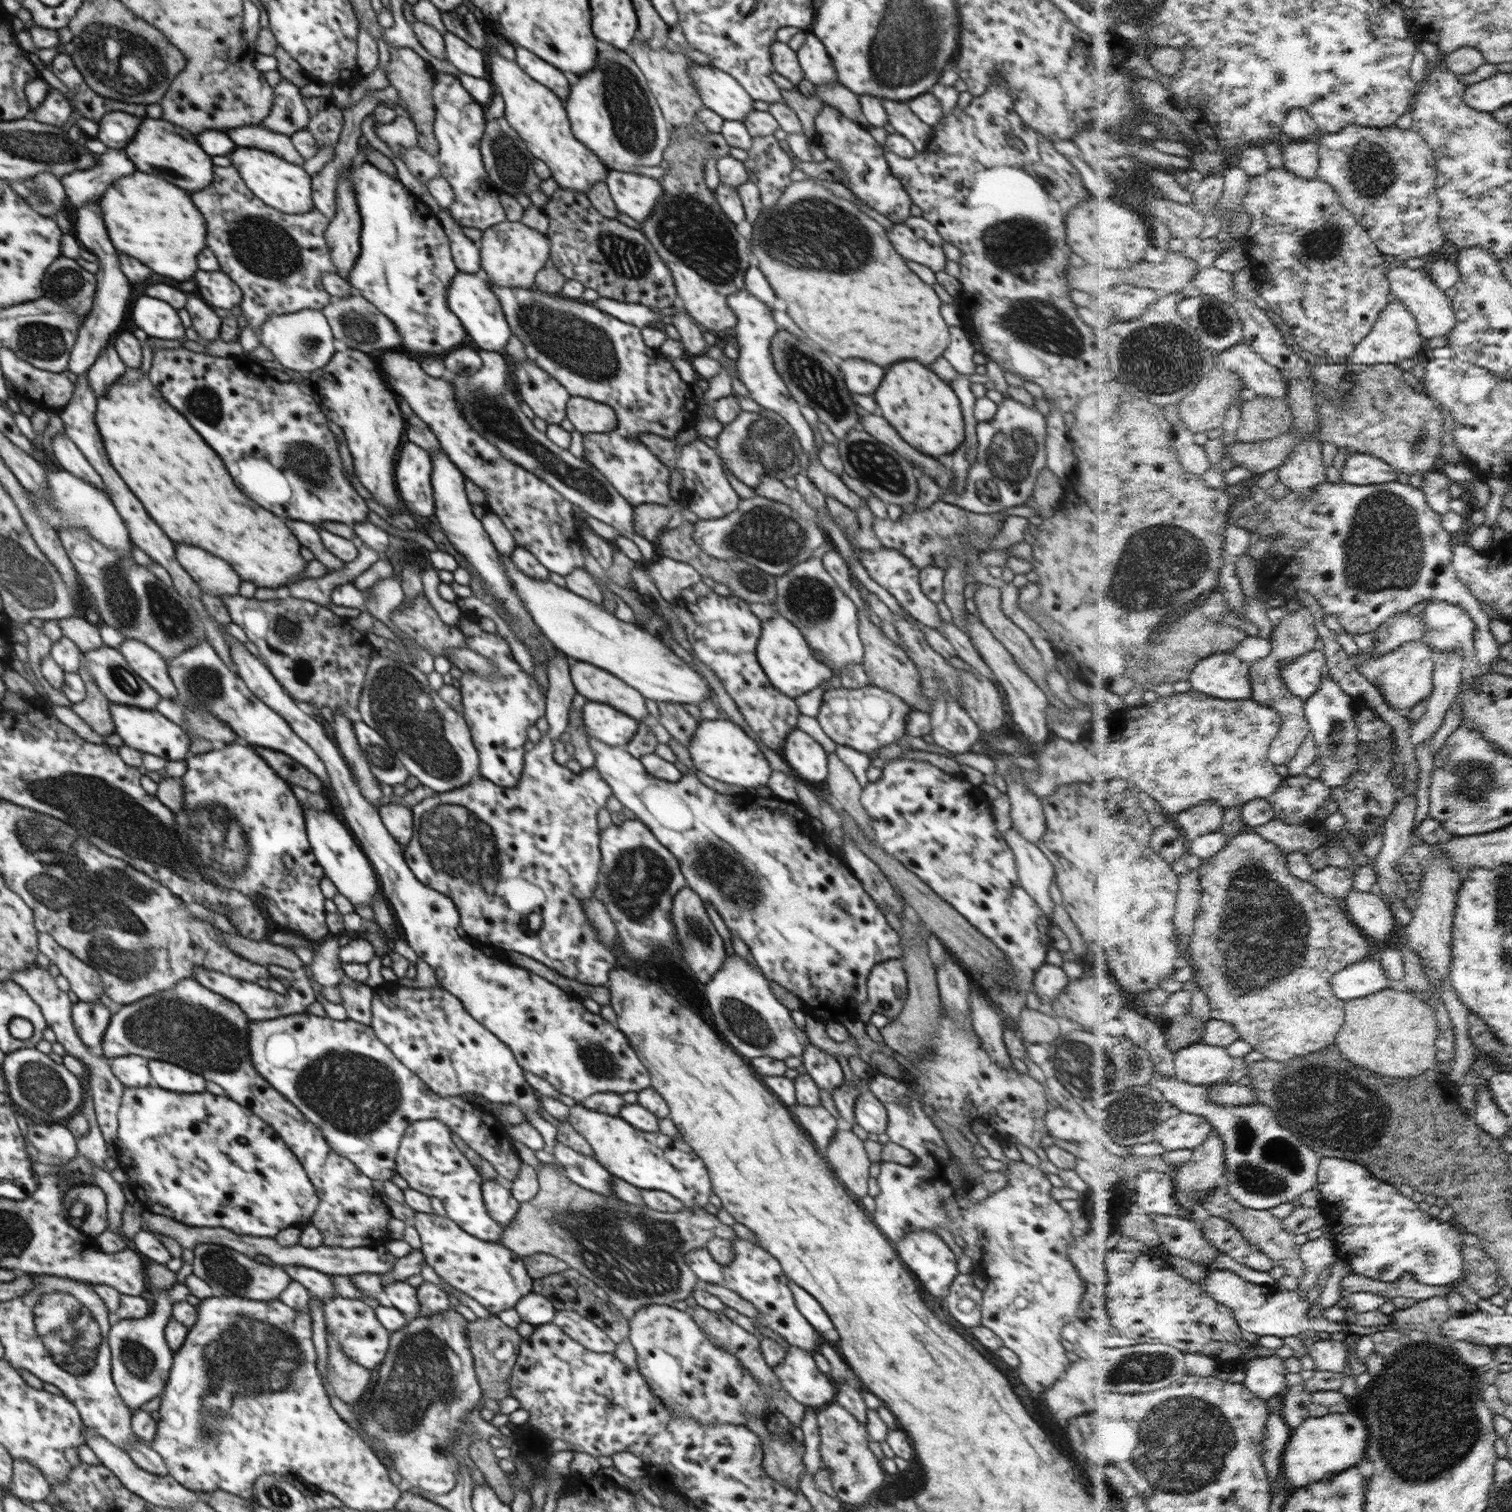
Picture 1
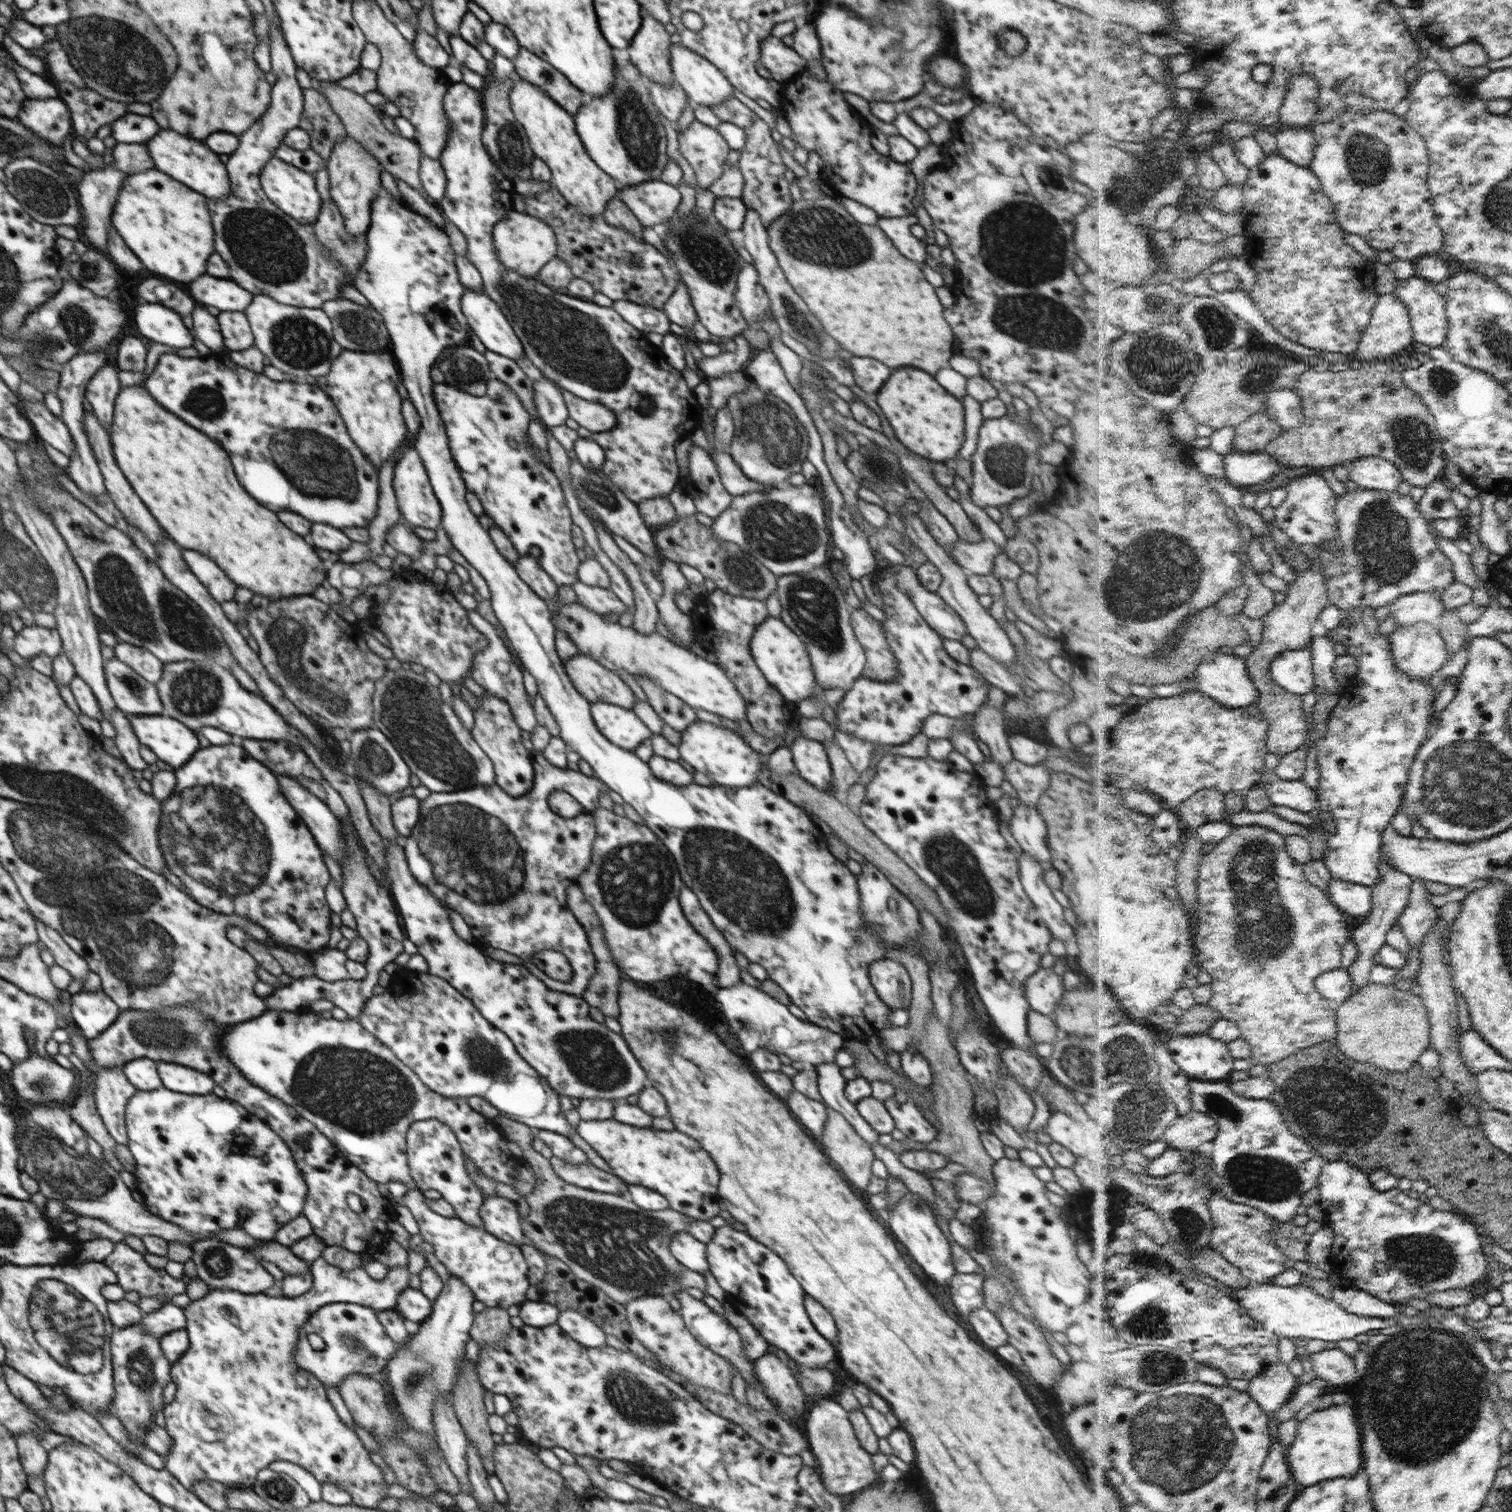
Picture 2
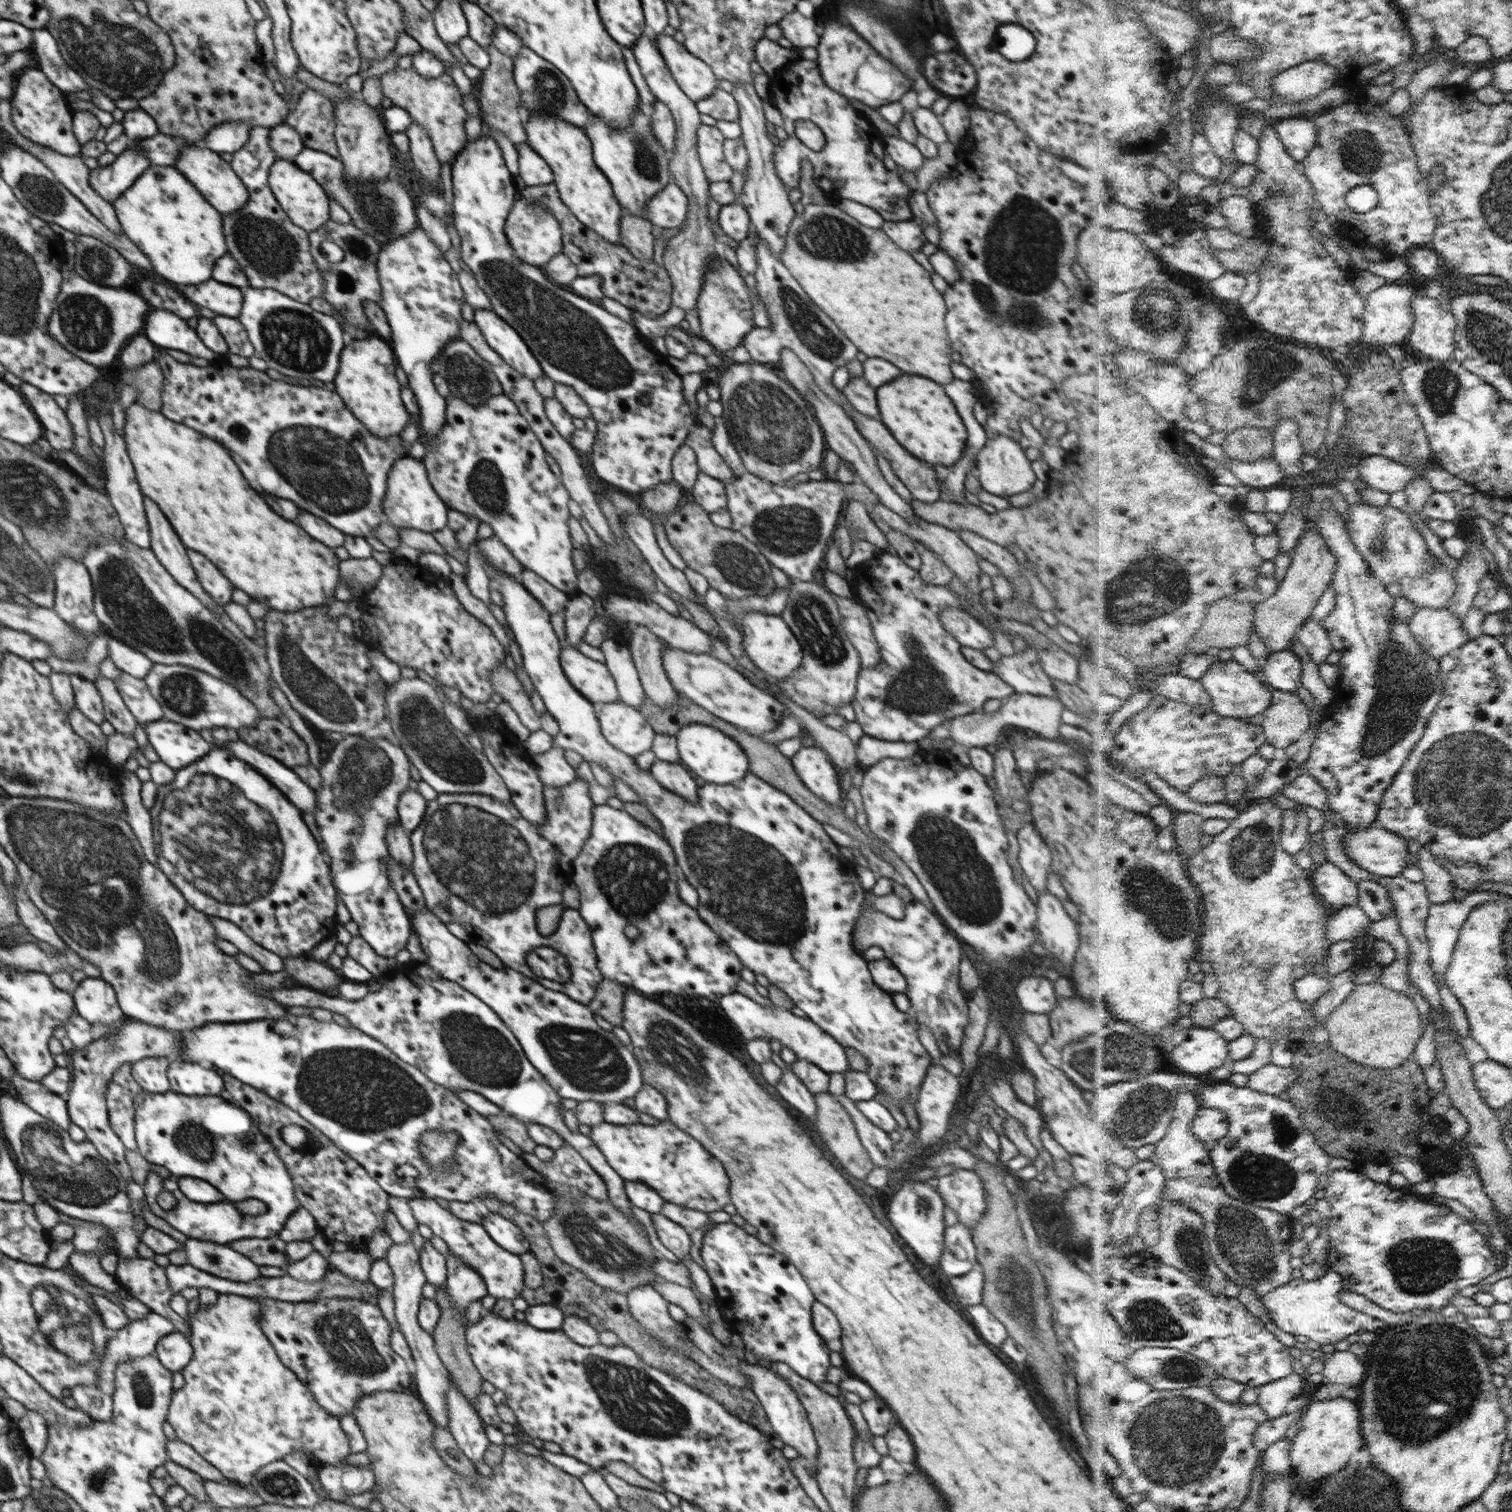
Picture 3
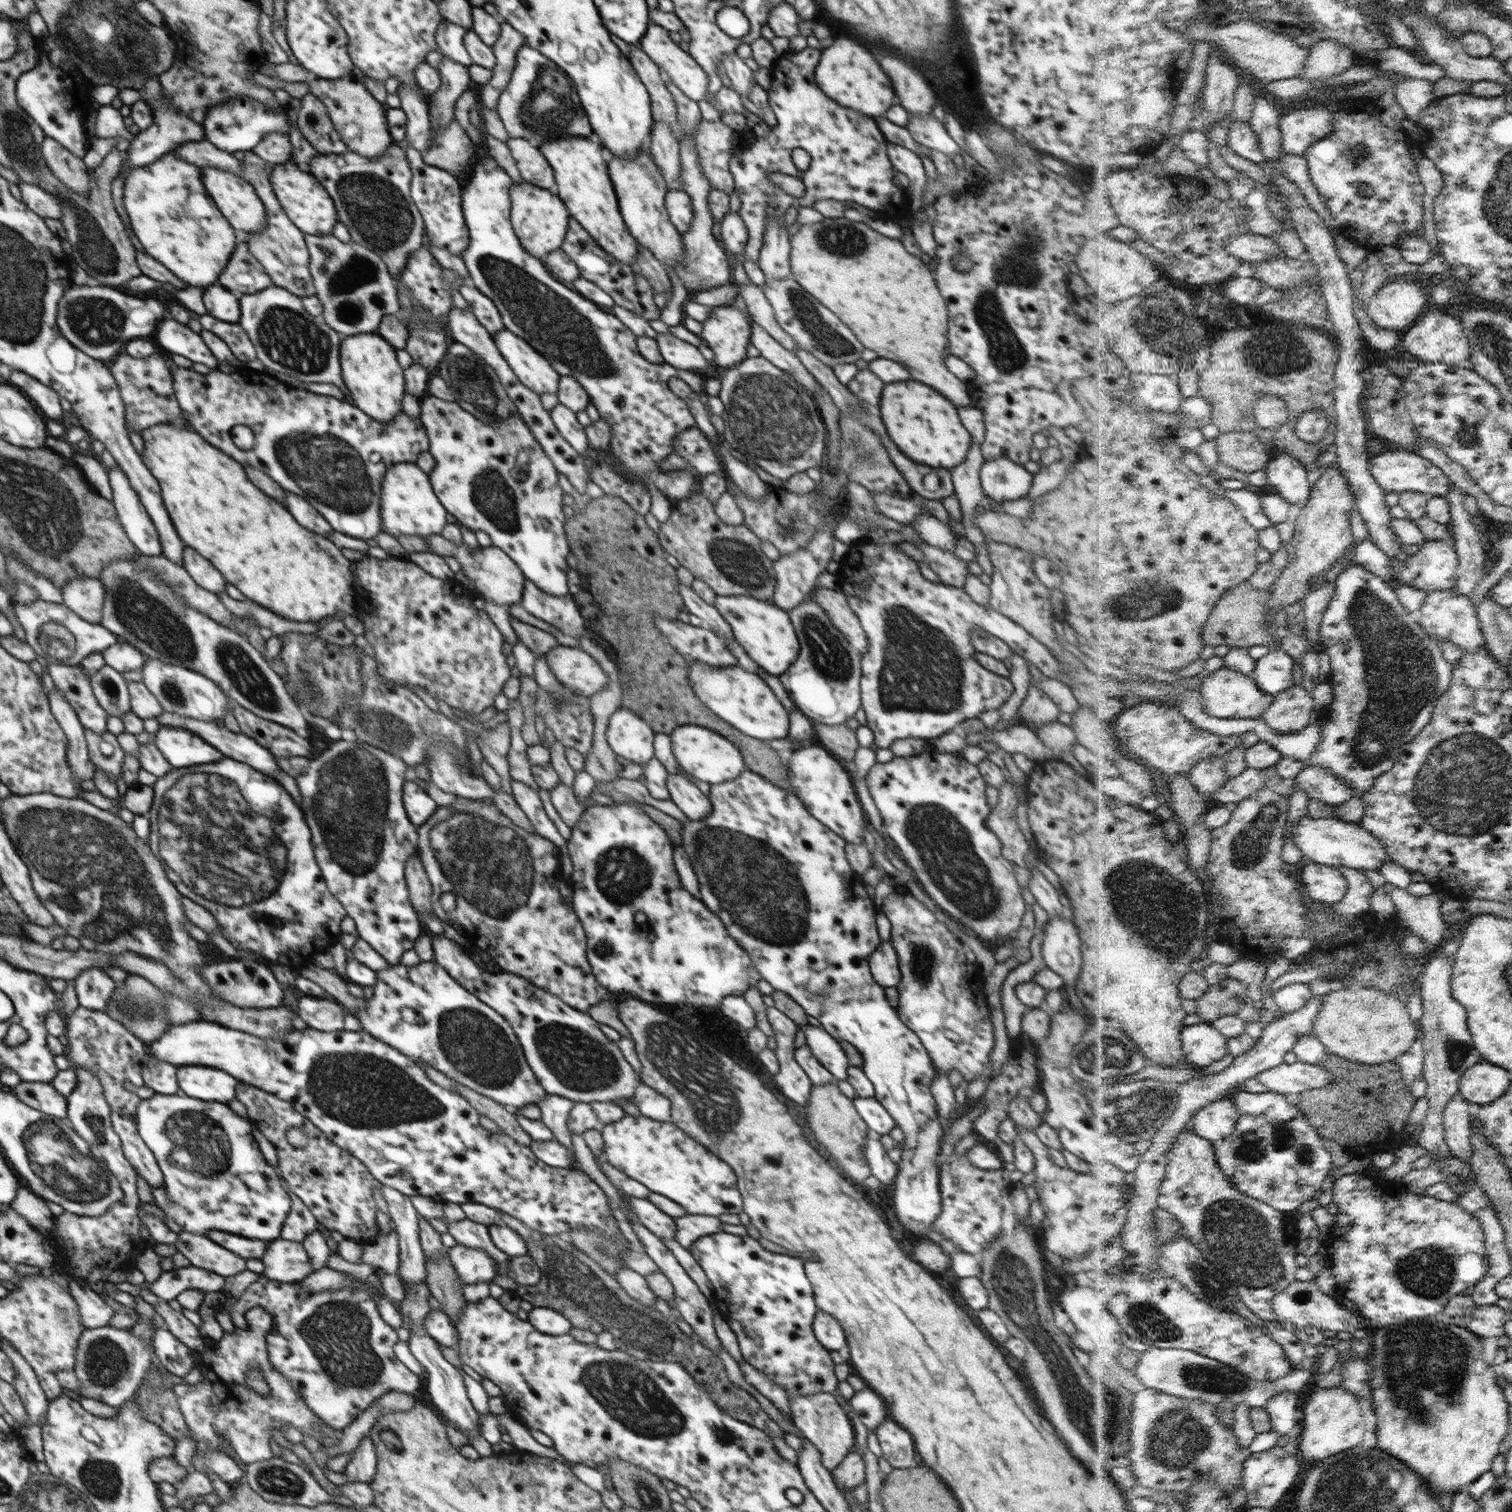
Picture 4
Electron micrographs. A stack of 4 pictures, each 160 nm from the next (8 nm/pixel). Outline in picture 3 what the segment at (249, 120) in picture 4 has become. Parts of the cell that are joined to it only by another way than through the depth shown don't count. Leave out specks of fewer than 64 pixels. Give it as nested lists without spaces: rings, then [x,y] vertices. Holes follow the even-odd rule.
[[[222,123],[213,126],[203,140],[203,145],[214,152],[234,152],[245,146],[250,138],[252,125],[248,123]]]

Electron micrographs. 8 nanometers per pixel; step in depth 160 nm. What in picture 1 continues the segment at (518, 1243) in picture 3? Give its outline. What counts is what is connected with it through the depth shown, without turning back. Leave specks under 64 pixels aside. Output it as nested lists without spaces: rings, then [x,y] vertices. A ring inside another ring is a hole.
[[[493,1178],[483,1181],[481,1193],[488,1214],[503,1228],[509,1226],[520,1206],[520,1203],[512,1196],[511,1190],[500,1185]]]

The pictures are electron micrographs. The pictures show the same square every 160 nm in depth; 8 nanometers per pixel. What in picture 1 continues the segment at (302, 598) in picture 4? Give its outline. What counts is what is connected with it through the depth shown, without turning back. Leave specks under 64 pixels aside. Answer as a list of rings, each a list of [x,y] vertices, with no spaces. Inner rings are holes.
[[[127,367],[109,391],[98,396],[95,421],[112,466],[118,470],[130,490],[144,504],[147,514],[150,514],[150,518],[164,530],[170,540],[174,543],[198,546],[209,554],[226,560],[242,581],[252,582],[258,589],[284,590],[290,582],[301,579],[307,562],[300,555],[300,542],[288,526],[272,512],[248,500],[234,486],[218,454],[206,444],[189,420],[168,404],[140,367]]]

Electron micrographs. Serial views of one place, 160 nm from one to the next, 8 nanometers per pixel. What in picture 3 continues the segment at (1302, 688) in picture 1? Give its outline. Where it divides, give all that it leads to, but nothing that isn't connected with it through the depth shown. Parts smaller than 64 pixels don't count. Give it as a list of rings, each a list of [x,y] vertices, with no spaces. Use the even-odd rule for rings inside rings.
[[[1292,649],[1274,652],[1263,666],[1264,680],[1273,688],[1296,693],[1303,684],[1304,663]]]

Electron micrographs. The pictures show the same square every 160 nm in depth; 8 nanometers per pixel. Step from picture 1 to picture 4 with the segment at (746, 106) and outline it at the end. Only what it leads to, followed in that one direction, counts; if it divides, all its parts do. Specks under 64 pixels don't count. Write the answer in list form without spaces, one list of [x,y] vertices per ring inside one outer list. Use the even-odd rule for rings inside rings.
[[[650,22],[640,46],[684,95],[696,103],[705,100],[710,84],[707,72],[679,47],[679,43],[670,39],[669,32],[662,26]]]

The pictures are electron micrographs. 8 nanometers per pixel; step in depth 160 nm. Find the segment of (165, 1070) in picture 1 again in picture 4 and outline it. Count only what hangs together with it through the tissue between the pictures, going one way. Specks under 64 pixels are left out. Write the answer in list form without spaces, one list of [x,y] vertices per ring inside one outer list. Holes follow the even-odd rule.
[[[190,1066],[190,1068],[178,1068],[178,1086],[181,1094],[194,1096],[200,1100],[214,1100],[227,1104],[236,1098],[236,1084],[230,1074],[220,1072],[216,1068],[202,1068],[202,1066]]]

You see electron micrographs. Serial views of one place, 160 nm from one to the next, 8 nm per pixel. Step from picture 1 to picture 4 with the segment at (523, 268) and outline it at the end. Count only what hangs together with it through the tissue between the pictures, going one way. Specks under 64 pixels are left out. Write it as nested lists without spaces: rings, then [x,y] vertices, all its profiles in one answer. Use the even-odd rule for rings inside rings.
[[[513,181],[509,188],[511,198],[511,223],[522,246],[536,258],[542,260],[549,252],[560,249],[564,242],[571,214],[563,200],[553,192],[531,182]]]

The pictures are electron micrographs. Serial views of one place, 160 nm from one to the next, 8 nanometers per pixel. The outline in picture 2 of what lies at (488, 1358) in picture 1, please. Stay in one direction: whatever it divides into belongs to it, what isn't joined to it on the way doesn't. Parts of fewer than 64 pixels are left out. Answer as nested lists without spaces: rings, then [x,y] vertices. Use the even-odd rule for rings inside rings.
[[[486,1307],[475,1315],[470,1336],[479,1344],[480,1349],[505,1339],[505,1334],[511,1329],[508,1311],[502,1307]]]

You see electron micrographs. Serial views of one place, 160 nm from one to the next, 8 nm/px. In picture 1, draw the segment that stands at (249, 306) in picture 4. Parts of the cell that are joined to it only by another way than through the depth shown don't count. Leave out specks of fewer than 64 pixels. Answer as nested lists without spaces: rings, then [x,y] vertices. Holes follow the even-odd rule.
[[[306,308],[290,314],[270,314],[260,331],[259,340],[272,352],[274,365],[284,370],[309,374],[326,366],[335,353],[335,336],[322,311]]]

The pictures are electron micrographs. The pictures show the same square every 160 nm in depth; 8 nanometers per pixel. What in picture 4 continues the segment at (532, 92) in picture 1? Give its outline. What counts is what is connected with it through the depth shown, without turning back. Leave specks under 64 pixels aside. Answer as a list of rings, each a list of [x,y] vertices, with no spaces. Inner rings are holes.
[[[563,136],[547,140],[538,148],[553,169],[556,194],[563,200],[574,220],[578,221],[616,260],[636,266],[639,243],[628,232],[620,214],[618,197],[606,168],[604,148],[601,144],[590,141],[588,137]]]

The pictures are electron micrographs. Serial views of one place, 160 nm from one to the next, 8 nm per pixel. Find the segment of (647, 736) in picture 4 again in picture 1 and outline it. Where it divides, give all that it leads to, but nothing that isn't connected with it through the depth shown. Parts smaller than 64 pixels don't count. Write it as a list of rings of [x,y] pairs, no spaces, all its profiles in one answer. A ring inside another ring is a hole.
[[[596,701],[584,704],[582,716],[588,736],[592,735],[610,746],[624,747],[639,727],[635,718]]]

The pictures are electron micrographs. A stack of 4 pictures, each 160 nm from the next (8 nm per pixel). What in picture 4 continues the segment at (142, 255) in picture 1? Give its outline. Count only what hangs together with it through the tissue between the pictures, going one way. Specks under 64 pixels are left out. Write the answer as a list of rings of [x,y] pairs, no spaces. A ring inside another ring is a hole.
[[[169,153],[147,168],[132,170],[125,179],[123,196],[133,231],[146,252],[192,286],[216,282],[236,246],[235,228],[225,216],[216,214],[218,208],[206,190],[200,171],[202,167]],[[190,196],[200,196],[198,218],[192,216],[186,206]]]

